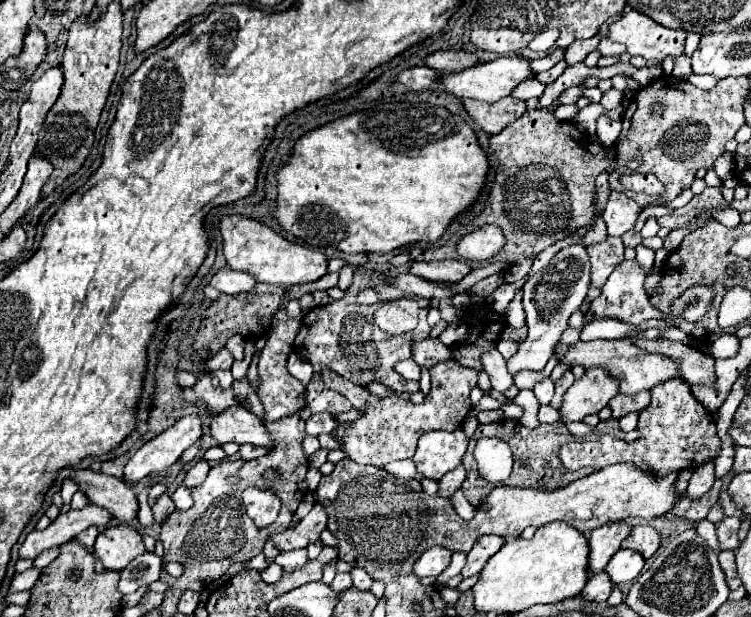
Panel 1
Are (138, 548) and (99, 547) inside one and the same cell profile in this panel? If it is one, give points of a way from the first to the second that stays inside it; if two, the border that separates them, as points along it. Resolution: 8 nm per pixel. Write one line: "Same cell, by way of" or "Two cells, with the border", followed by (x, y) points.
Same cell, by way of (119, 544)

